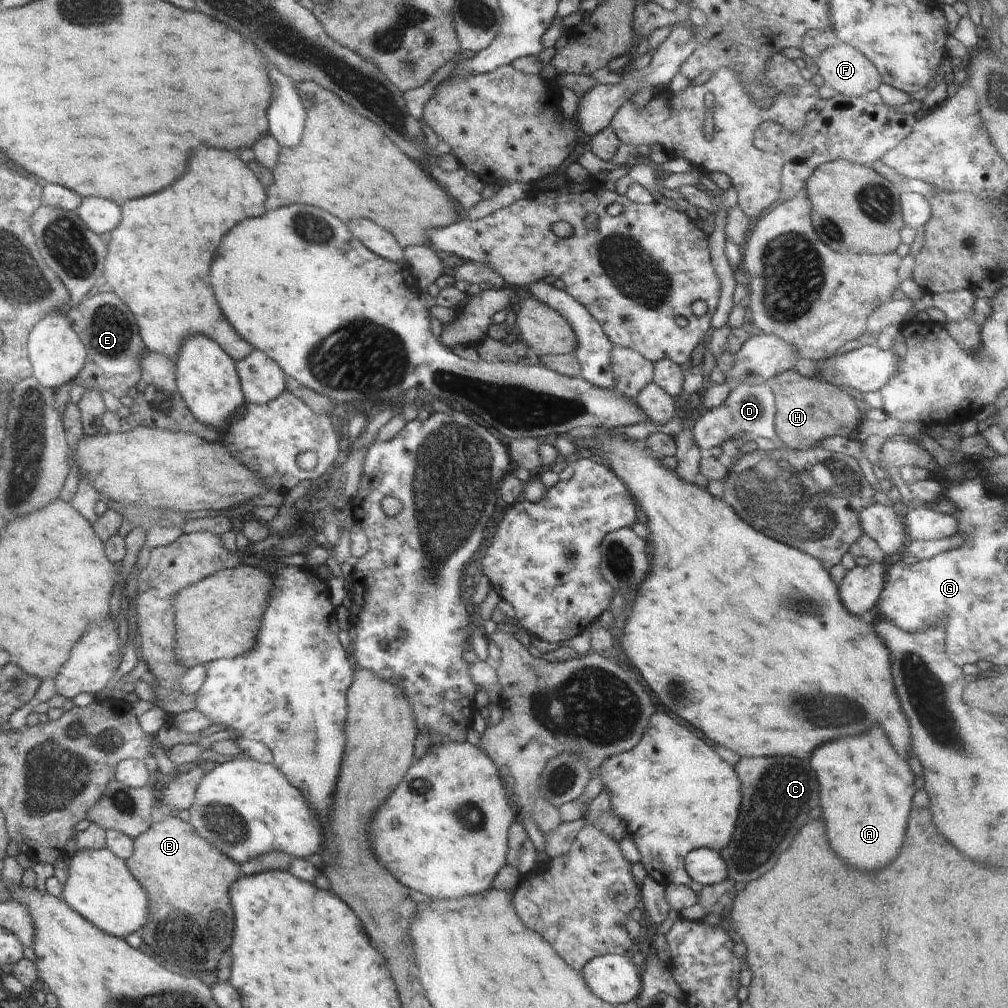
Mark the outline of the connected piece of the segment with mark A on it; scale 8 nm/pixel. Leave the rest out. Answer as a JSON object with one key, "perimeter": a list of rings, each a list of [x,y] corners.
{"perimeter":[[[868,730],[854,738],[828,742],[814,750],[810,764],[820,782],[820,808],[832,850],[852,868],[874,872],[900,854],[912,796],[914,774],[892,750],[884,730]]]}

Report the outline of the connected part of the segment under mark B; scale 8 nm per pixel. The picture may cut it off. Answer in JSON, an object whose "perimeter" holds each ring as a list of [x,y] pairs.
{"perimeter":[[[166,814],[162,821],[152,822],[150,828],[139,834],[133,842],[134,852],[126,859],[130,874],[133,874],[141,885],[146,882],[146,888],[150,890],[150,926],[142,930],[141,938],[144,942],[138,949],[149,956],[164,956],[168,966],[174,968],[176,974],[180,972],[184,976],[216,968],[220,954],[226,950],[232,938],[234,918],[228,890],[230,884],[238,880],[240,866],[218,848],[214,848],[214,844],[200,838],[192,824],[172,814]]]}

